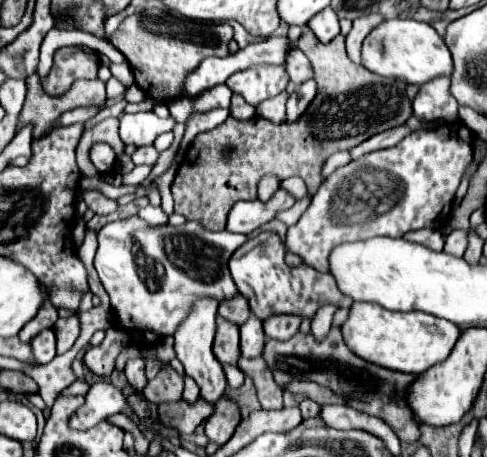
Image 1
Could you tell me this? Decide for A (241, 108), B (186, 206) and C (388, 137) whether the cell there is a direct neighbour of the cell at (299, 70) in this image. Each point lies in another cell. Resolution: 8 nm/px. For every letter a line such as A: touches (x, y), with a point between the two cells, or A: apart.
A: apart
B: touches (308, 60)
C: apart

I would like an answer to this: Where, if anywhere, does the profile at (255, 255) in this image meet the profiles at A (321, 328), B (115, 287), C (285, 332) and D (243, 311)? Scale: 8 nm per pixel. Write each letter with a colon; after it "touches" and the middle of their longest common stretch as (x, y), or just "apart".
A: touches (324, 305)
B: touches (229, 268)
C: touches (282, 314)
D: touches (247, 301)

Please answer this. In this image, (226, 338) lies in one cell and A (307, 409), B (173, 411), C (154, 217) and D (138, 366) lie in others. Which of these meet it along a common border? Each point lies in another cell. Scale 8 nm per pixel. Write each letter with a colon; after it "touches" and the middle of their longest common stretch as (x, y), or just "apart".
A: apart
B: apart
C: apart
D: apart

